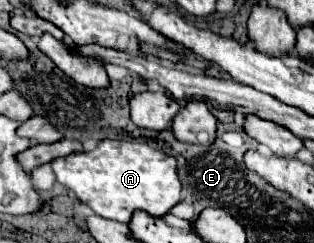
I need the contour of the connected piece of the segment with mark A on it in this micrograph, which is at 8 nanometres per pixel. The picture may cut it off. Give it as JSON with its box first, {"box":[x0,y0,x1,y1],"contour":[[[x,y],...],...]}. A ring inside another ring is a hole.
{"box":[50,140,182,224],"contour":[[[104,140],[98,142],[96,150],[76,152],[50,164],[60,184],[68,186],[98,216],[116,222],[128,224],[134,210],[144,210],[150,216],[164,216],[182,200],[176,160],[148,144]]]}

